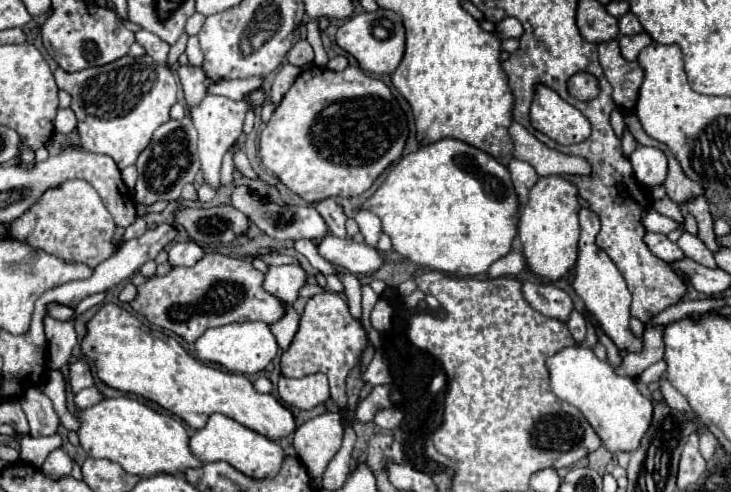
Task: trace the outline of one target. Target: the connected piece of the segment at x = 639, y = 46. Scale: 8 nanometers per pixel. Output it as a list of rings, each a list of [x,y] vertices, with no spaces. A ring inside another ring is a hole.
[[[638,33],[638,35],[632,35],[632,37],[620,37],[620,51],[622,51],[622,57],[628,59],[628,61],[636,61],[638,53],[652,43],[650,35],[648,33]]]

